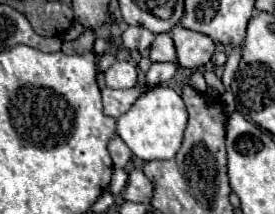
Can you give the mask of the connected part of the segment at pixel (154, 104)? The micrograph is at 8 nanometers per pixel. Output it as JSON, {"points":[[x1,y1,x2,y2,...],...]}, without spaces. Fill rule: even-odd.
{"points":[[157,85,143,91,131,109,117,119,117,135,127,143,127,147,143,161,153,159,173,159,181,147,183,131,187,125,185,103,175,89,169,85]]}

